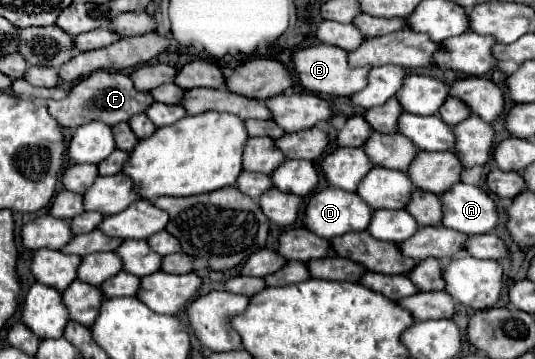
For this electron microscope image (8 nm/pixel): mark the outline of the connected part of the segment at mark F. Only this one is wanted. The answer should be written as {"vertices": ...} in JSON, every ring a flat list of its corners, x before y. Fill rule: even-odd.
{"vertices":[[96,71,94,75,78,81,78,85,72,89,72,93,66,99,48,101,48,111,54,115,54,119,66,127,76,129,90,121,104,121,110,125,116,125,120,121,128,121,138,113,144,113,154,99,146,91,136,91,132,79,122,73,110,73,110,71]]}

